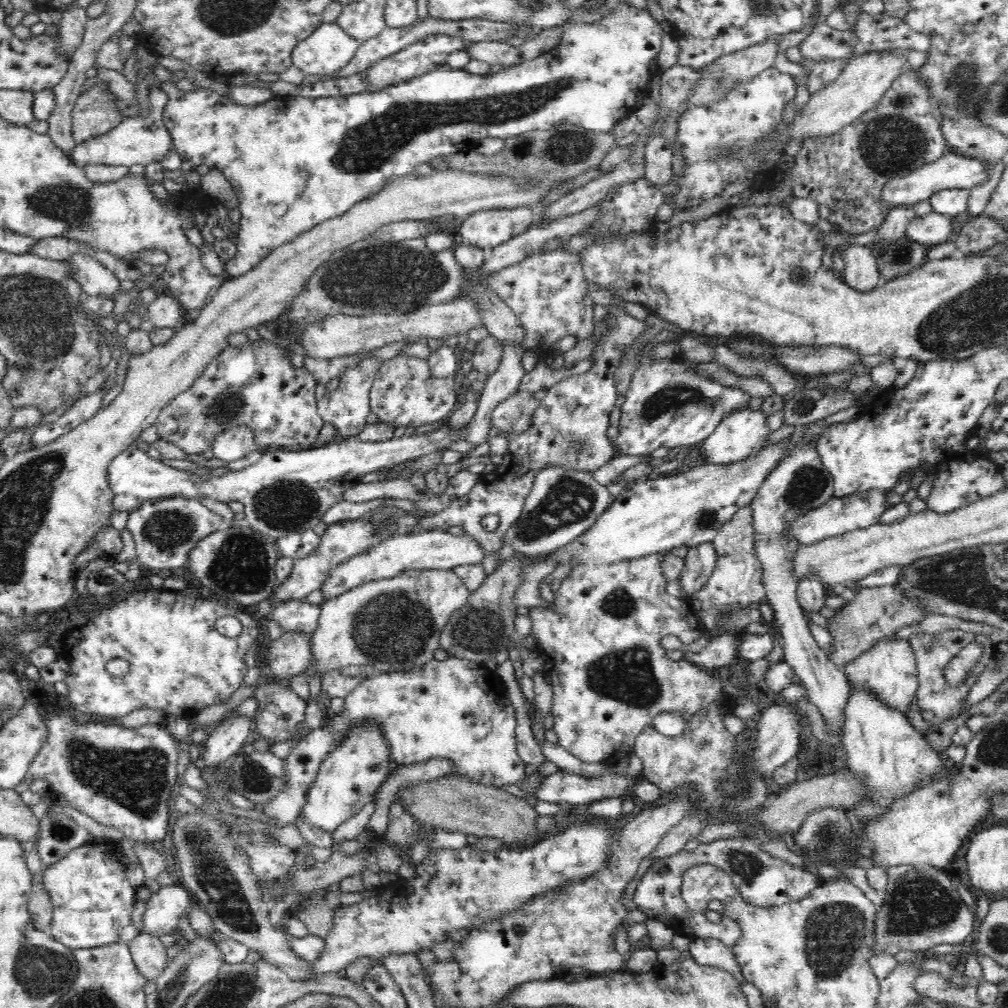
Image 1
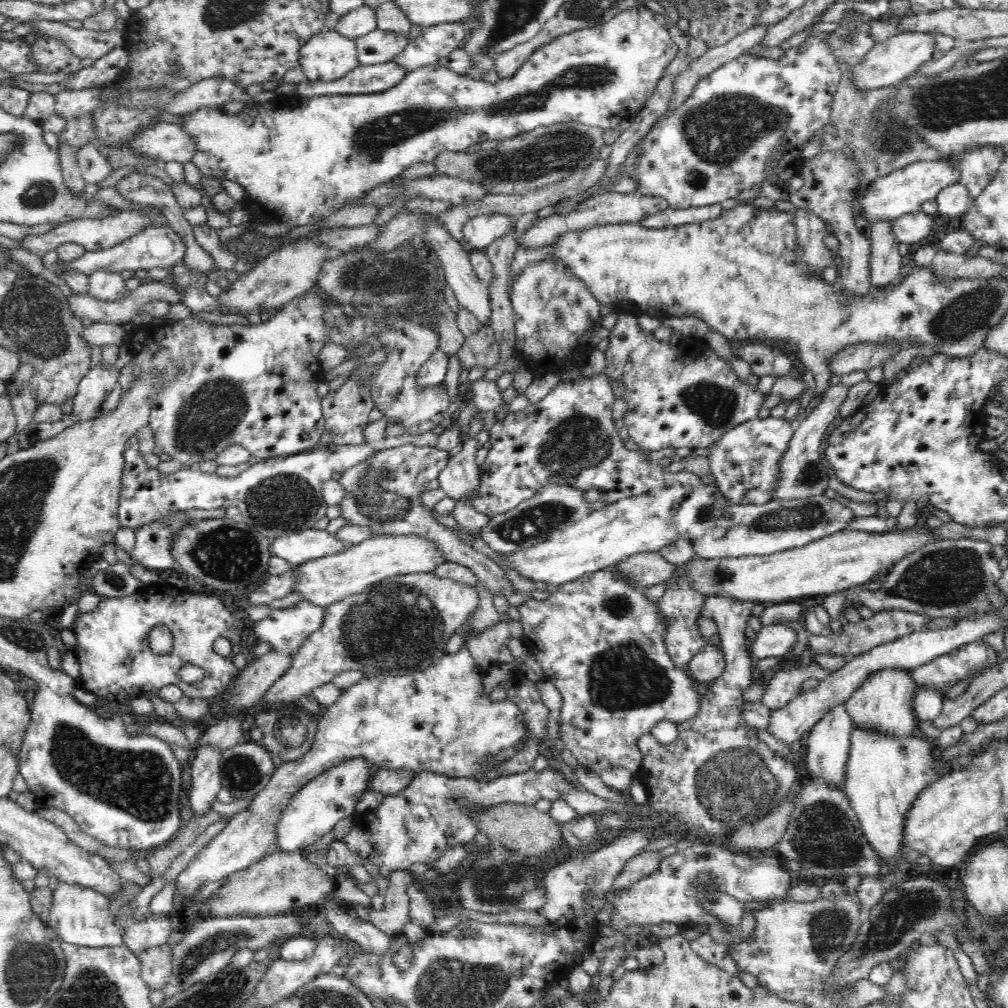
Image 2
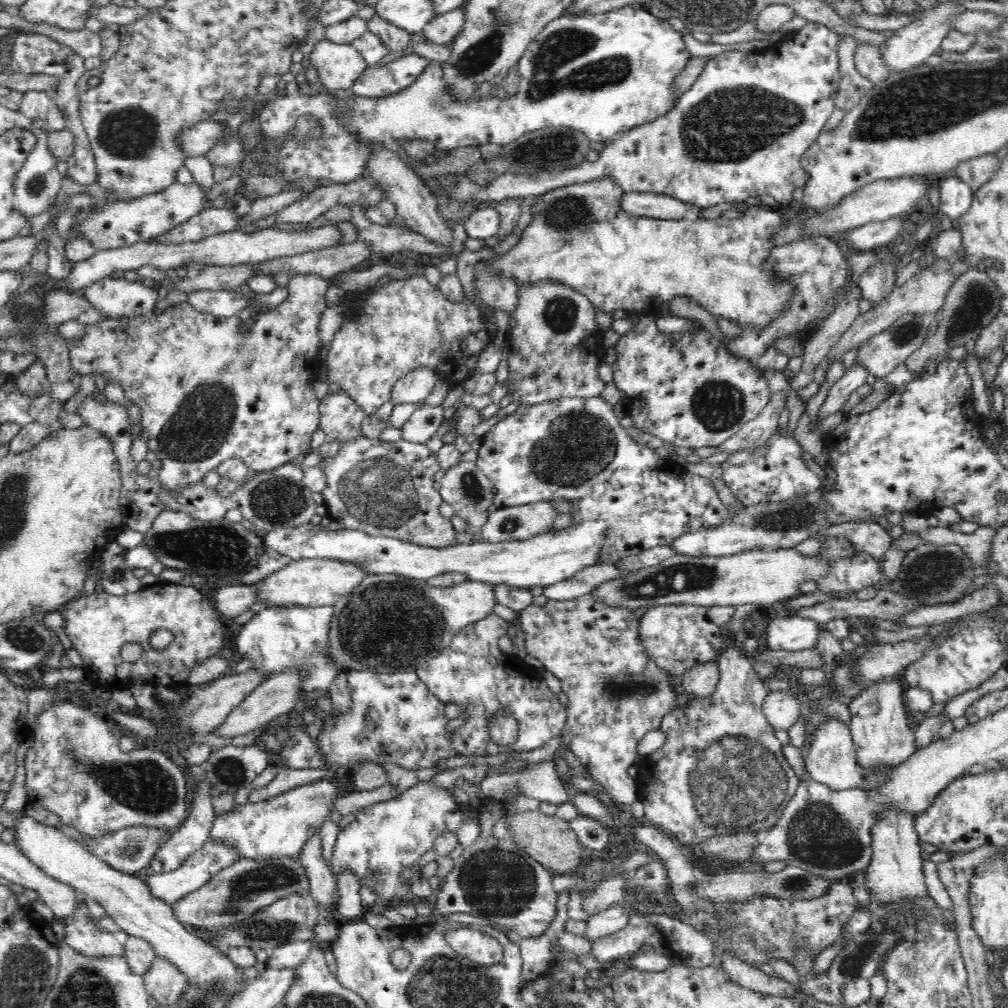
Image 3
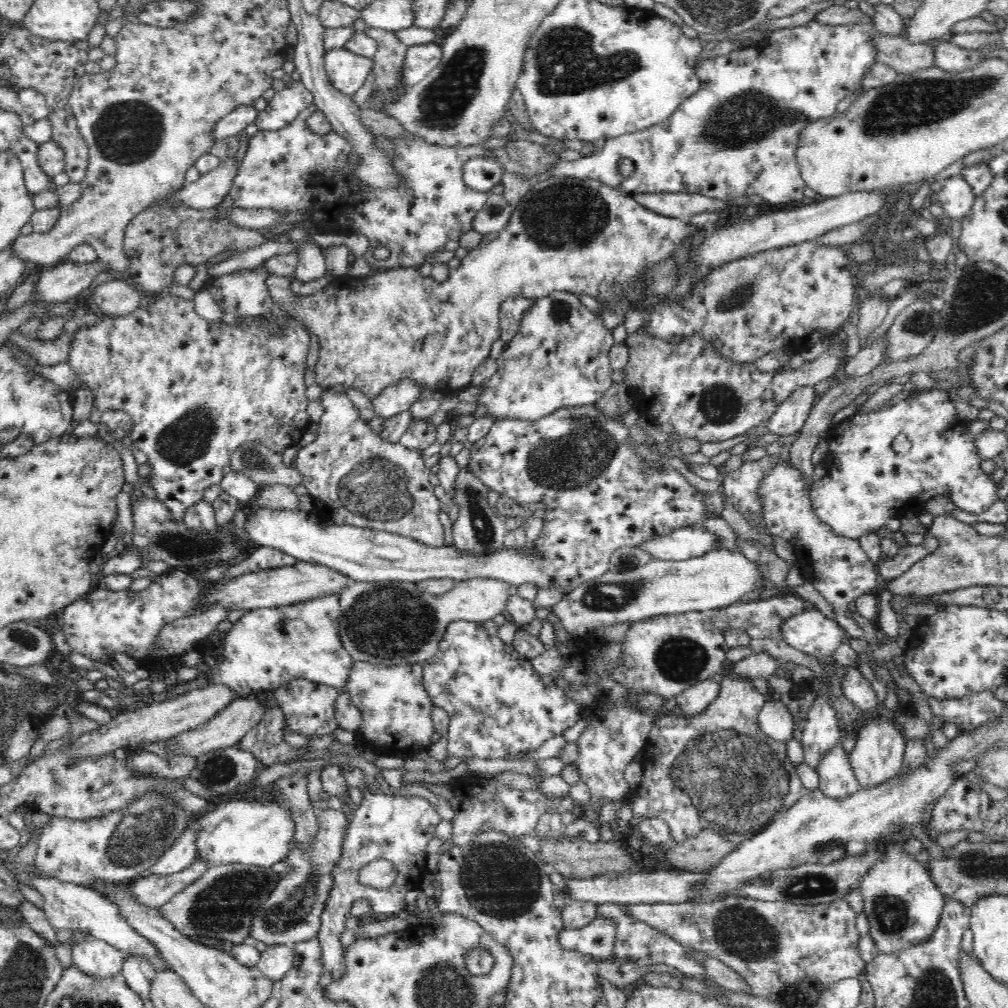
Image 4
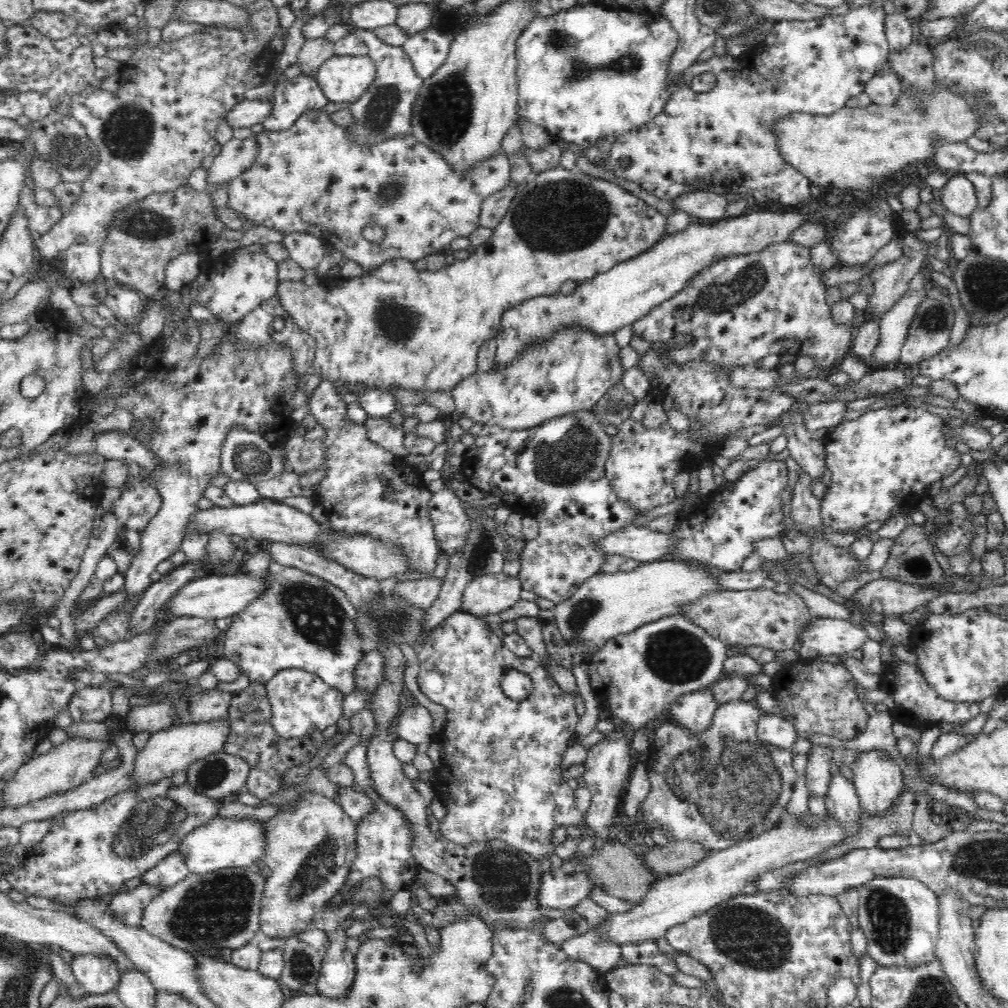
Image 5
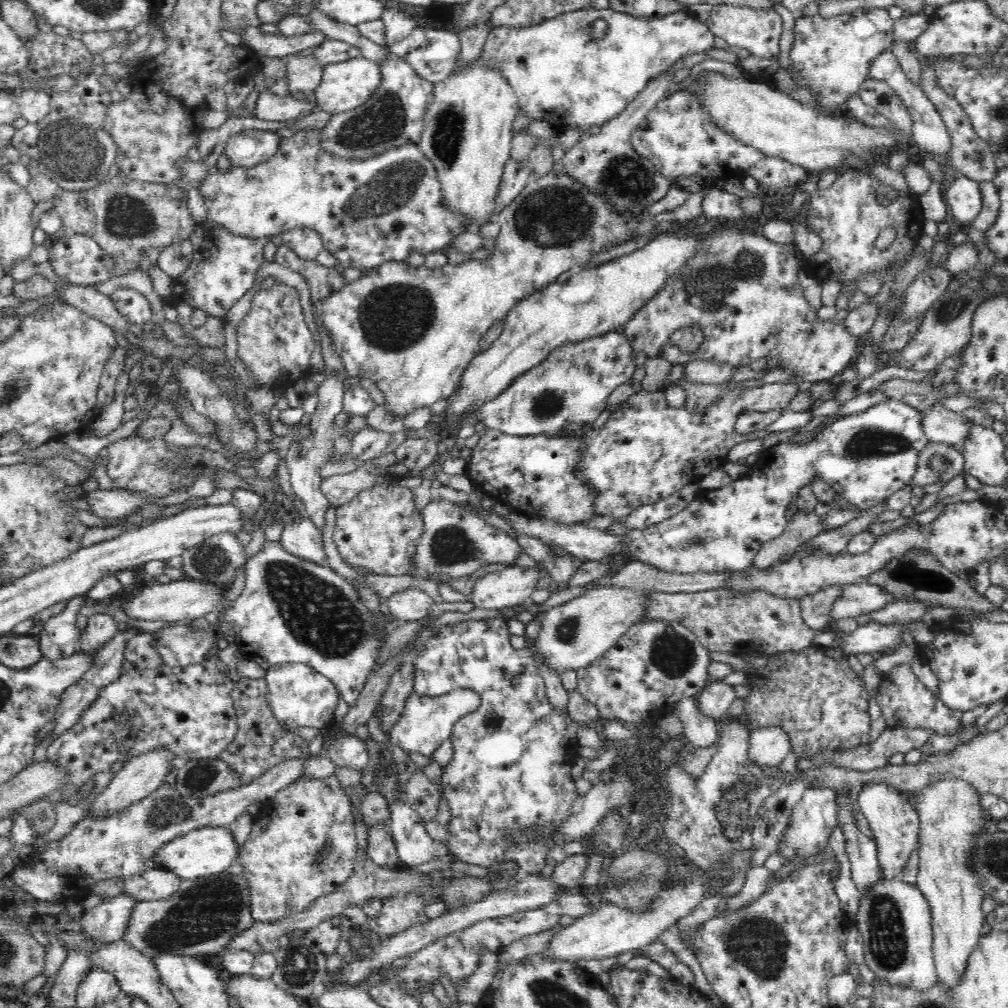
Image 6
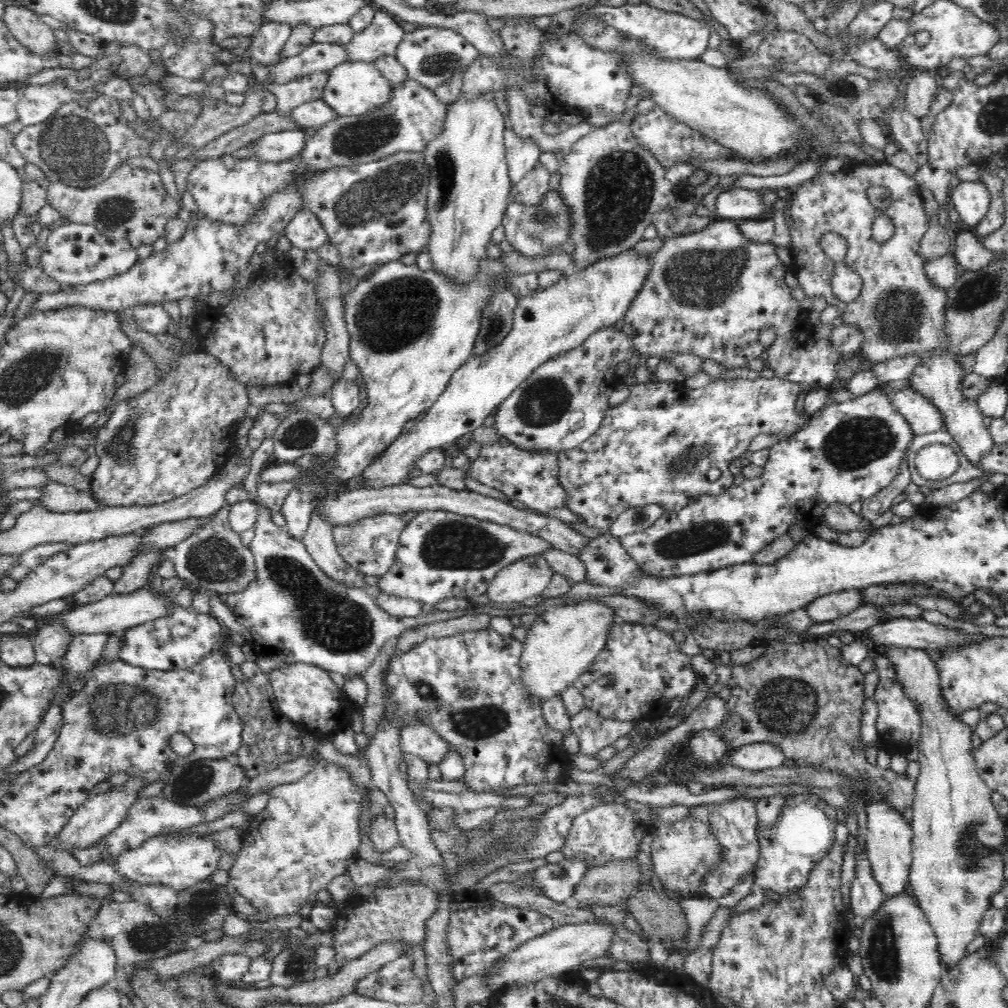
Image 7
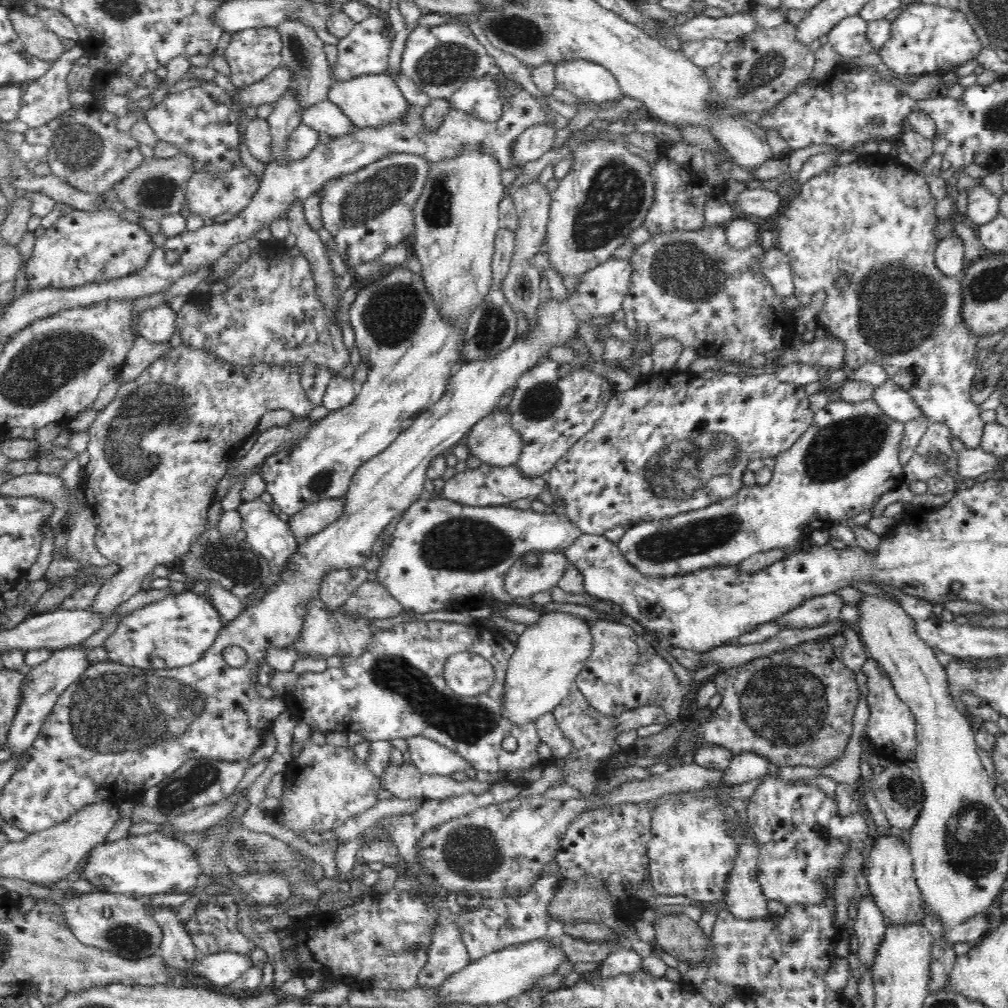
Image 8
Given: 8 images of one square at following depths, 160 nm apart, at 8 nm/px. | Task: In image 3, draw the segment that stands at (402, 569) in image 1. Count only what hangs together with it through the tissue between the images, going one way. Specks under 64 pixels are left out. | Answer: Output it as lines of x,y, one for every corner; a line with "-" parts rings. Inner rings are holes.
301,558
259,580
258,597
272,606
333,606
339,598
350,594
368,575
372,574
355,562
337,558

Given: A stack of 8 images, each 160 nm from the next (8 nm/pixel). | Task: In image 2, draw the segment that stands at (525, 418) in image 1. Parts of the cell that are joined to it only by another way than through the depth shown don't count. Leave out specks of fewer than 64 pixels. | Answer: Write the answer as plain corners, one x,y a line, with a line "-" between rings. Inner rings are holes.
480,379
471,384
474,394
474,404
480,412
494,412
496,421
506,418
510,414
508,403
504,403
502,391
493,380

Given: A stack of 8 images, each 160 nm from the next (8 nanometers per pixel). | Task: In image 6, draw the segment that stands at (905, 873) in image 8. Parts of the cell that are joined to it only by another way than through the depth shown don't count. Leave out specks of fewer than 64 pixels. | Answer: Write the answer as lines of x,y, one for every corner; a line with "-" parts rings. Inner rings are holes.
870,784
859,792
856,805
866,817
877,848
879,869
884,881
894,881
902,877
904,866
910,854
916,850
919,835
919,816
908,801
909,795
885,784

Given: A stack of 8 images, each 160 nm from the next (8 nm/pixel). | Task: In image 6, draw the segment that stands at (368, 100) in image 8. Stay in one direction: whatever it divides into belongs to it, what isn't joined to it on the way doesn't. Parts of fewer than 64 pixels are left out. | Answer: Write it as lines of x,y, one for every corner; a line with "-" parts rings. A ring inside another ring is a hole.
360,56
347,62
338,62
324,67
322,80
315,92
315,103
320,111
328,112
331,115
342,115
350,112
372,98
373,93
382,84
381,66

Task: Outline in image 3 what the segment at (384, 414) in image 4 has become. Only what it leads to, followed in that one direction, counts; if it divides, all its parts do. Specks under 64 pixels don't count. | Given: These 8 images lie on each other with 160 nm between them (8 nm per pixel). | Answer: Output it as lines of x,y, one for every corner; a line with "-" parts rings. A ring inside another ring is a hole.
418,366
394,383
391,400
394,404
418,404
428,398
439,374
431,366

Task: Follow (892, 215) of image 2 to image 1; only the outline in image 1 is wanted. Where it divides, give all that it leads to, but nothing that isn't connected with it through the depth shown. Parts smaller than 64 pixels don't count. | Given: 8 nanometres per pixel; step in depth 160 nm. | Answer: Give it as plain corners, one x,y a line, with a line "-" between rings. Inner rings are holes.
948,151
936,162
914,169
902,176
894,176
885,184
881,195
882,201
892,208
900,206
913,206
924,200
929,200
939,190
968,189
985,181
989,173
986,173
986,162
981,158
966,157
955,151

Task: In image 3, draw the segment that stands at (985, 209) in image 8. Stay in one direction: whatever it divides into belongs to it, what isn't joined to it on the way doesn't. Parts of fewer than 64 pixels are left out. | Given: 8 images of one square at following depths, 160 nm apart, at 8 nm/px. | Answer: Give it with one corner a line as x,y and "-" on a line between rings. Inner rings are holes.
951,175
942,177
937,183
940,195
940,212
956,220
971,208
973,190
969,184

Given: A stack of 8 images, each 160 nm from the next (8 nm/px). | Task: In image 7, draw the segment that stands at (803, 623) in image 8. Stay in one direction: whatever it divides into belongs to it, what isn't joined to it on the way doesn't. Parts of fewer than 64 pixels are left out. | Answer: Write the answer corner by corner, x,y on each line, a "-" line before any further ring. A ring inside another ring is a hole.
846,590
828,595
807,604
807,616
814,623
823,623
850,614
863,604
860,590

